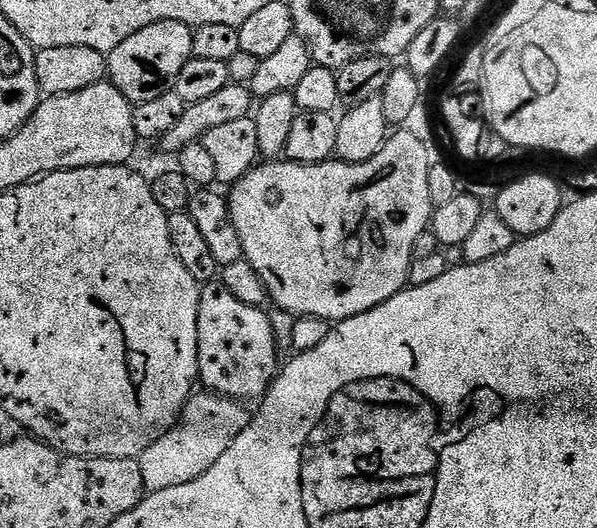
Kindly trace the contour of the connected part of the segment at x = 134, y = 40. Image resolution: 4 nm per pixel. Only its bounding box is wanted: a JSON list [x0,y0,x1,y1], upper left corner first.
[106,21,192,106]

